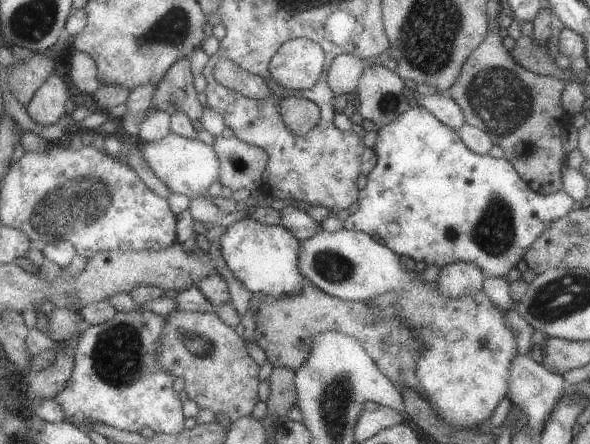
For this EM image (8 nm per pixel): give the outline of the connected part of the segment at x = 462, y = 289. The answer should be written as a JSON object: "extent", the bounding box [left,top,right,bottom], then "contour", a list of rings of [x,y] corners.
{"extent":[436,261,484,297],"contour":[[[461,261],[442,267],[436,282],[442,295],[458,297],[481,290],[484,280],[482,268]]]}

